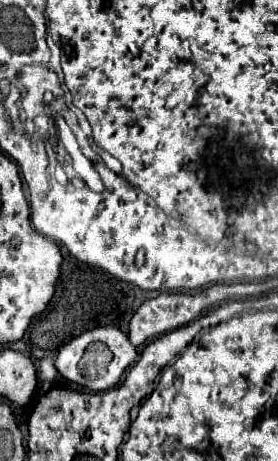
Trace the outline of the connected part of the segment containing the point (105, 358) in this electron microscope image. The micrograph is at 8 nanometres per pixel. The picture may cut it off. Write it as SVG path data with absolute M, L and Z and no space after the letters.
M110 325L110 327L96 327L90 331L84 331L76 339L72 339L68 345L60 349L54 365L66 381L86 387L92 393L100 393L100 391L114 389L120 383L124 371L130 365L134 365L134 361L136 361L134 345L118 327Z

